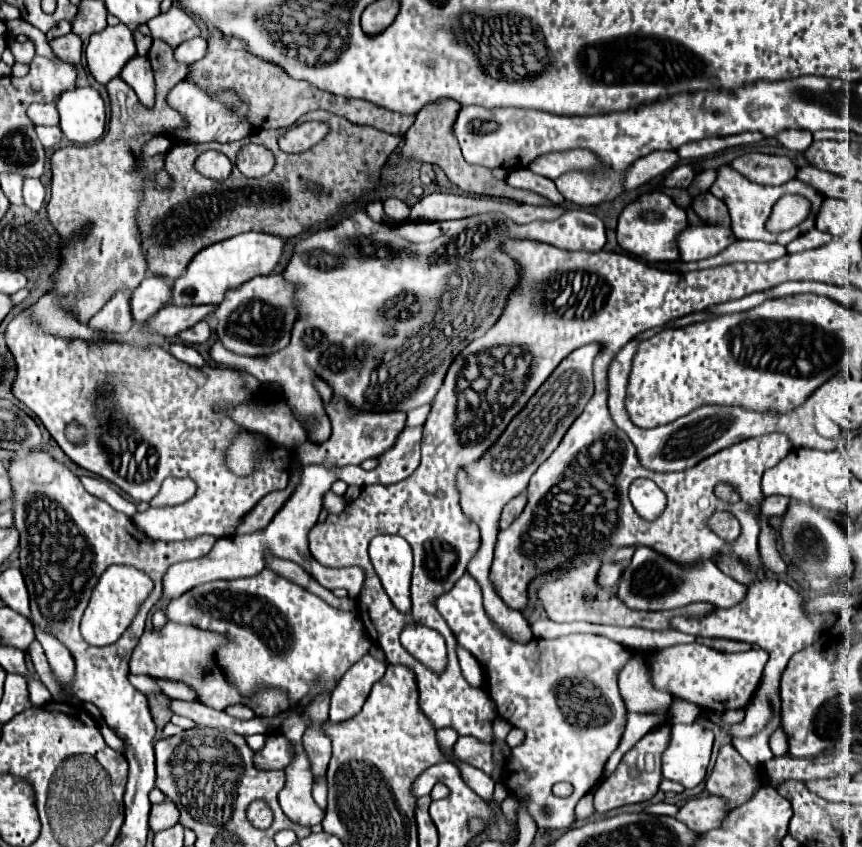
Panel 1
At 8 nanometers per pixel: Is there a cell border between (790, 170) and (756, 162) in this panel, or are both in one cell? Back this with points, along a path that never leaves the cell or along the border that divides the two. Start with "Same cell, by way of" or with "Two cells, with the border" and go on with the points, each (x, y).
Same cell, by way of (773, 162)

